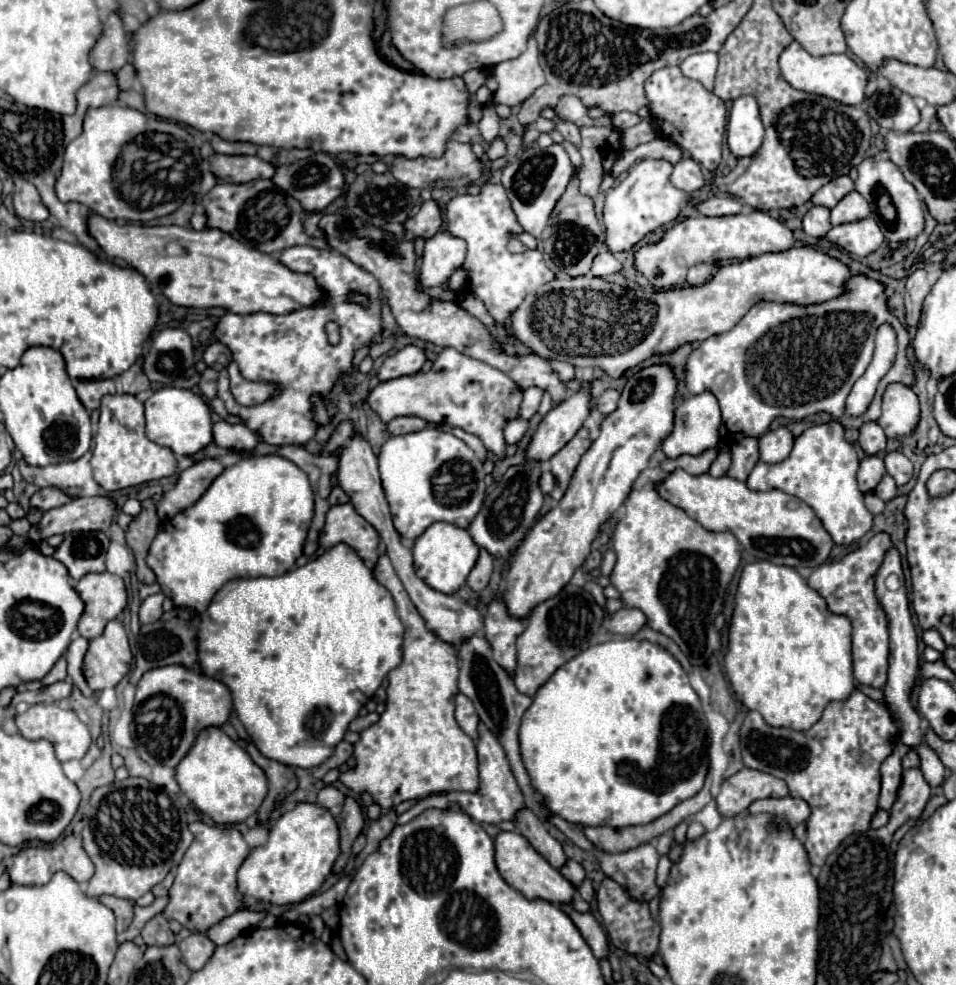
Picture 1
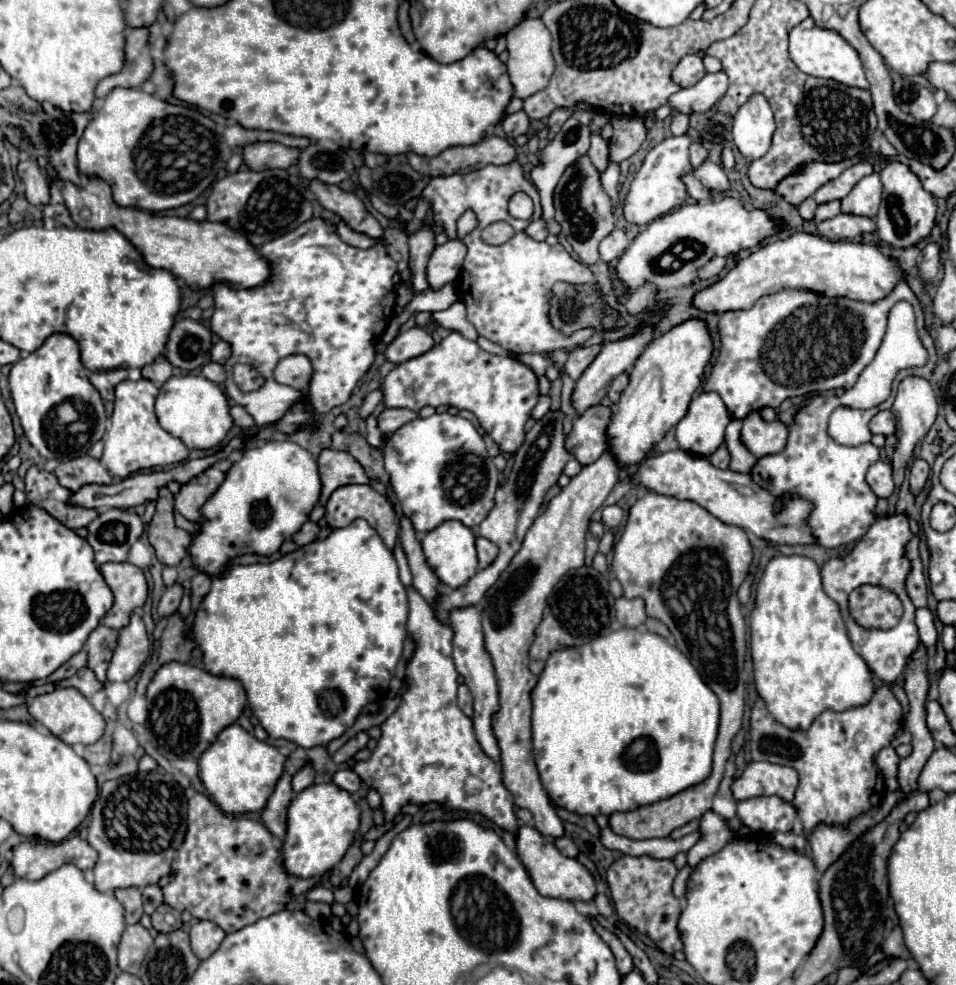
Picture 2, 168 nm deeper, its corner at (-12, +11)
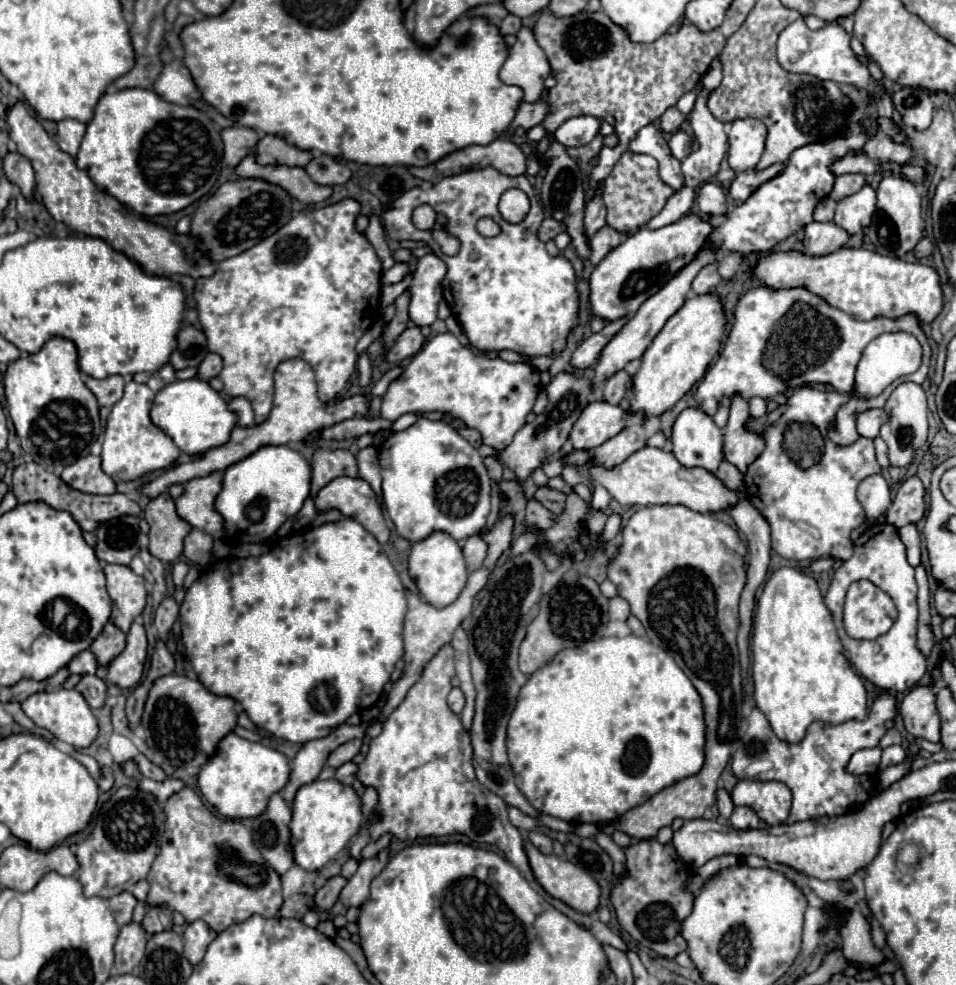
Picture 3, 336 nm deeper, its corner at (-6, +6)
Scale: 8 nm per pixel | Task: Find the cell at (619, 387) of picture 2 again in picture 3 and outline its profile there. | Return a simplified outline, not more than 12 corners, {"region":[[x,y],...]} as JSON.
{"region":[[626,370],[604,382],[606,402],[618,406],[630,388]]}

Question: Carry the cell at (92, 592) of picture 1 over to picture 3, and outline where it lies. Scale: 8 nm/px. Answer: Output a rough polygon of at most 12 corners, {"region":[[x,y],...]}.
{"region":[[106,564],[110,622],[128,632],[146,606],[144,578]]}

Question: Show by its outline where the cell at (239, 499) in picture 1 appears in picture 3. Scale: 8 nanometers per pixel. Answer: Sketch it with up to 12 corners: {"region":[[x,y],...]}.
{"region":[[262,446],[224,472],[224,534],[260,542],[300,512],[310,464]]}

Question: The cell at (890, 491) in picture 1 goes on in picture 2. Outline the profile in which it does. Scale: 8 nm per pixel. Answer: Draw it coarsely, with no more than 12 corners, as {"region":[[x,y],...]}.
{"region":[[906,377],[892,405],[896,417],[890,511],[916,443],[936,421],[938,401],[926,379]]}

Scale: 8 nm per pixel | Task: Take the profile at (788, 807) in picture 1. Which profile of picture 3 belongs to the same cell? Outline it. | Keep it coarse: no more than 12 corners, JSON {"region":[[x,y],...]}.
{"region":[[734,806],[730,824],[738,830],[764,828],[748,806]]}

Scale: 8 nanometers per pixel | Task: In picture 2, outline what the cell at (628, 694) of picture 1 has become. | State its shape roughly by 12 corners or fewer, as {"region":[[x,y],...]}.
{"region":[[656,633],[552,651],[532,753],[612,815],[712,769],[718,699]]}

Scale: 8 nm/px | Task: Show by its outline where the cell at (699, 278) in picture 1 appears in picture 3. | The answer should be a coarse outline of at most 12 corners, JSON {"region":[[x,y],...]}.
{"region":[[718,264],[704,266],[692,282],[694,294],[708,294],[720,282]]}

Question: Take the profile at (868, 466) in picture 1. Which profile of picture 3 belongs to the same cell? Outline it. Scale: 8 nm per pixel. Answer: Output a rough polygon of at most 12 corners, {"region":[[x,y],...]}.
{"region":[[882,474],[860,482],[858,502],[866,518],[876,518],[888,510],[888,482]]}

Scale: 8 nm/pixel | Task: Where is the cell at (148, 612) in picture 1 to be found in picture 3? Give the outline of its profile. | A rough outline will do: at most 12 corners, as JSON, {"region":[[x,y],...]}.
{"region":[[172,596],[164,598],[156,610],[154,626],[166,640],[178,604]]}

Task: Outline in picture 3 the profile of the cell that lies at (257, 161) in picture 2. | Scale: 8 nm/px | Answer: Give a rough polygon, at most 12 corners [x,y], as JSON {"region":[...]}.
{"region":[[264,136],[254,150],[262,166],[306,166],[312,152]]}

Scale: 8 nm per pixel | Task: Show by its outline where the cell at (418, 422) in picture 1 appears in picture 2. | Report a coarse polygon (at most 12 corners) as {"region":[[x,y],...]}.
{"region":[[384,409],[378,429],[394,433],[418,415],[408,409]]}

